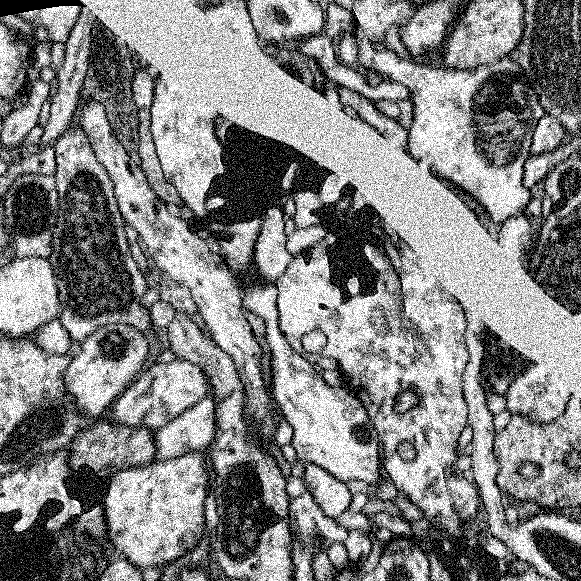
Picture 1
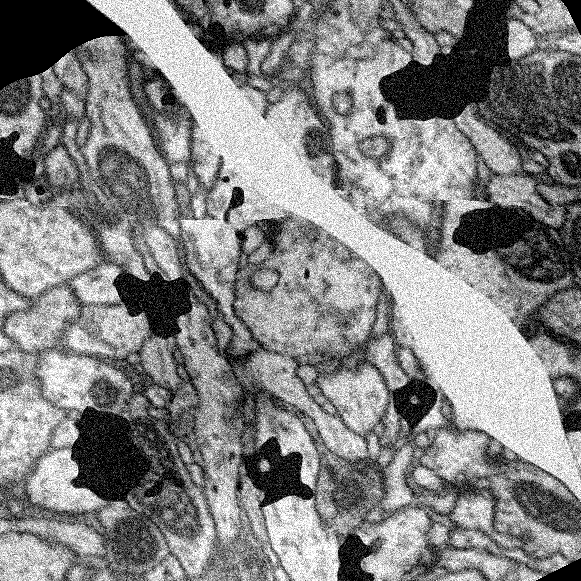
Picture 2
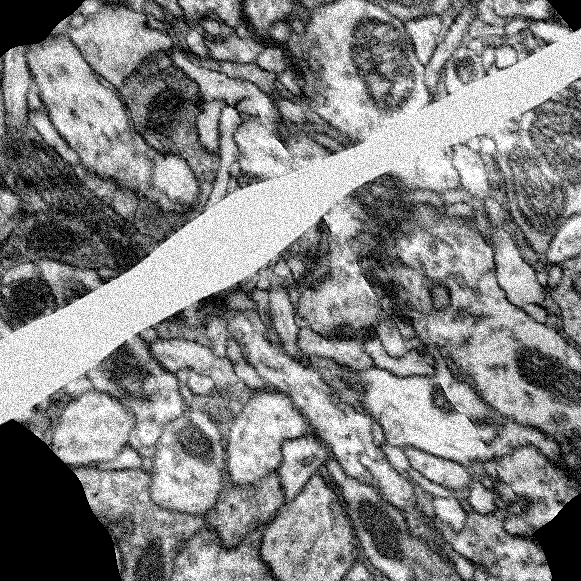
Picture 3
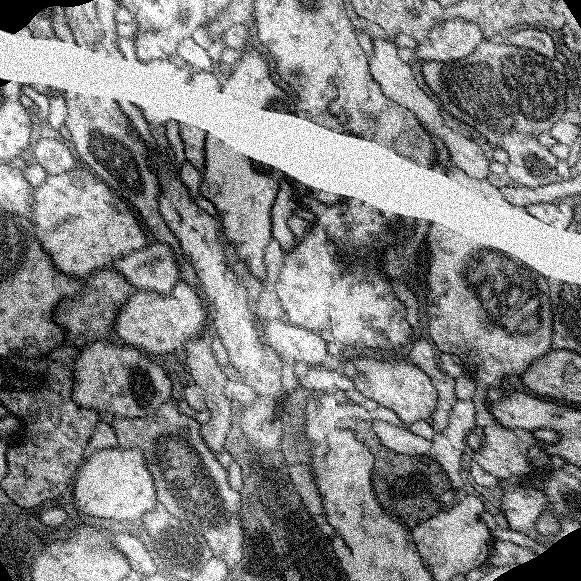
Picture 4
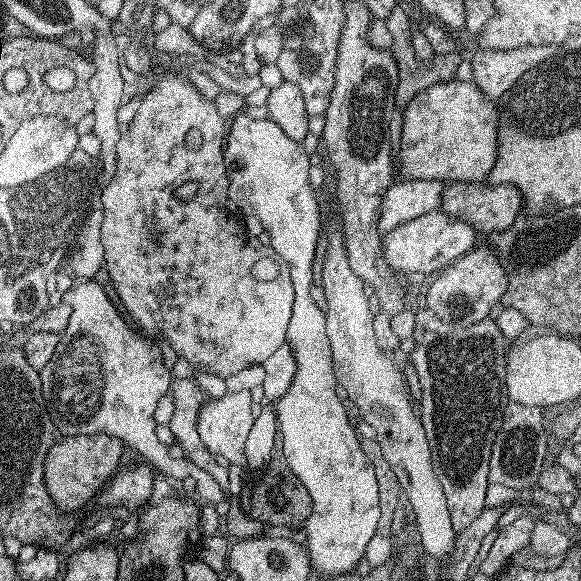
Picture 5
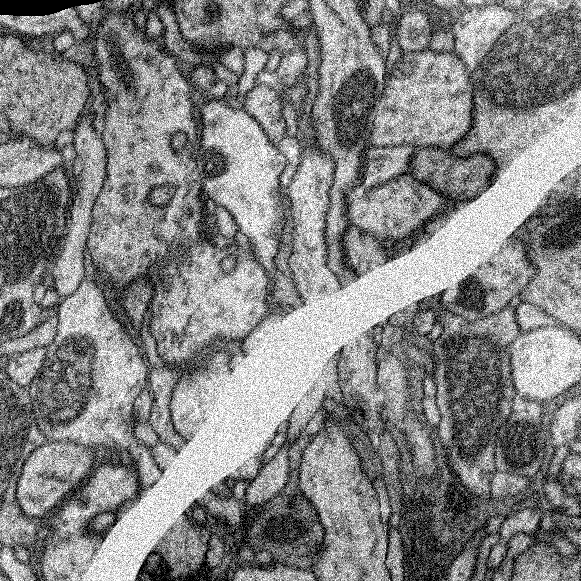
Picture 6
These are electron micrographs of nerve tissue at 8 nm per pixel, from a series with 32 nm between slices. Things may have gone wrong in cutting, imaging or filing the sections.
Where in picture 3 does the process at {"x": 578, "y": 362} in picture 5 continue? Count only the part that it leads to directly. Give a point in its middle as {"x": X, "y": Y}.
{"x": 93, "y": 427}

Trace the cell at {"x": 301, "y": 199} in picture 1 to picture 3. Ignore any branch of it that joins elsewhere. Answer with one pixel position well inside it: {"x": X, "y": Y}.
{"x": 270, "y": 154}

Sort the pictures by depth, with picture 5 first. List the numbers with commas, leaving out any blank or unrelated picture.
5, 1, 2, 6, 4, 3

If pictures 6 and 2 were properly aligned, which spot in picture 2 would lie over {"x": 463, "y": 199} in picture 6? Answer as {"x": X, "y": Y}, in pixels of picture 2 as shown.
{"x": 51, "y": 348}

